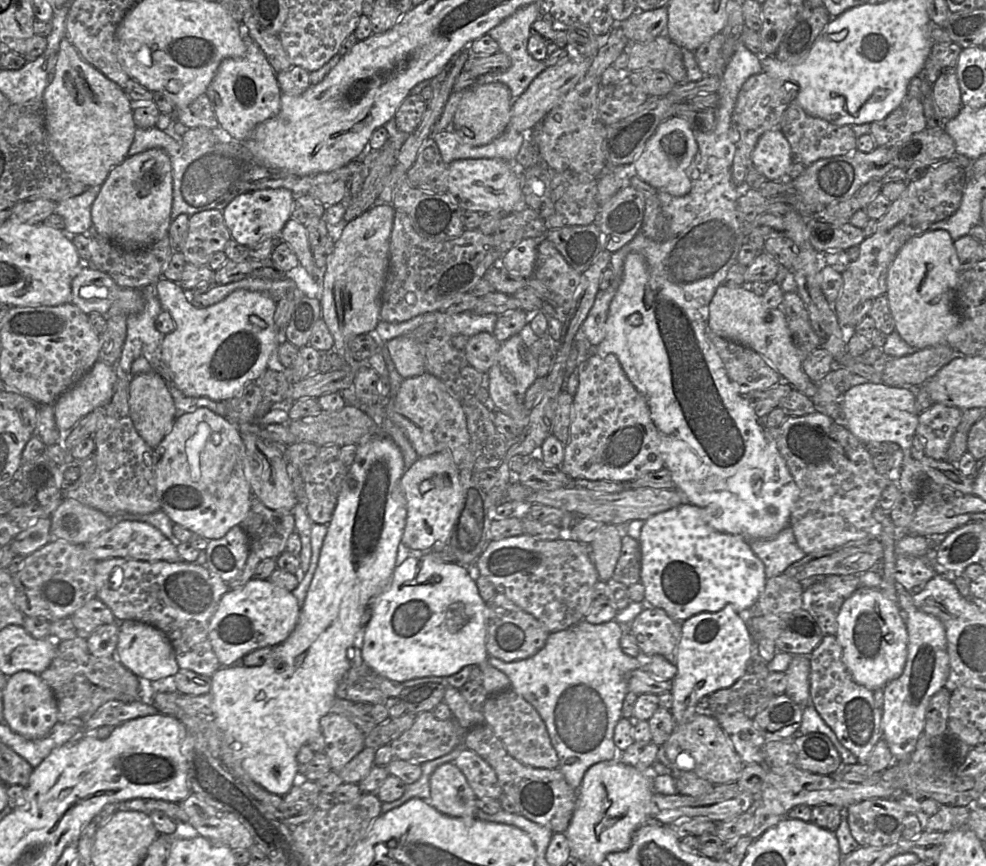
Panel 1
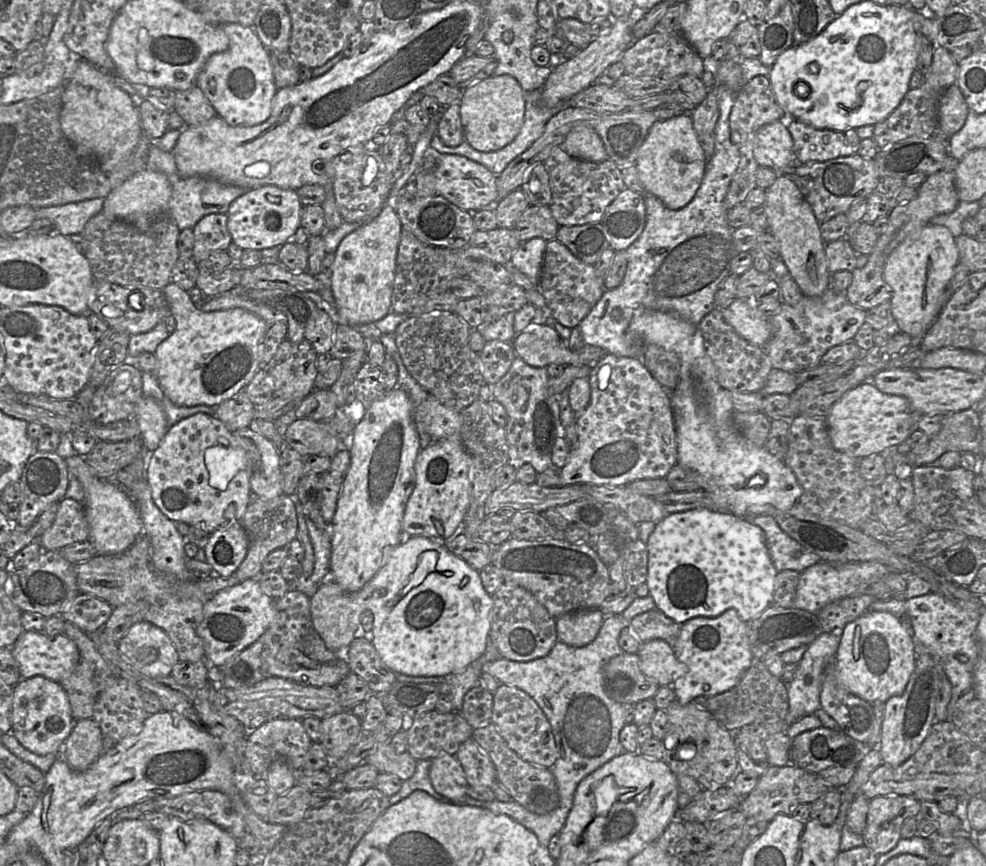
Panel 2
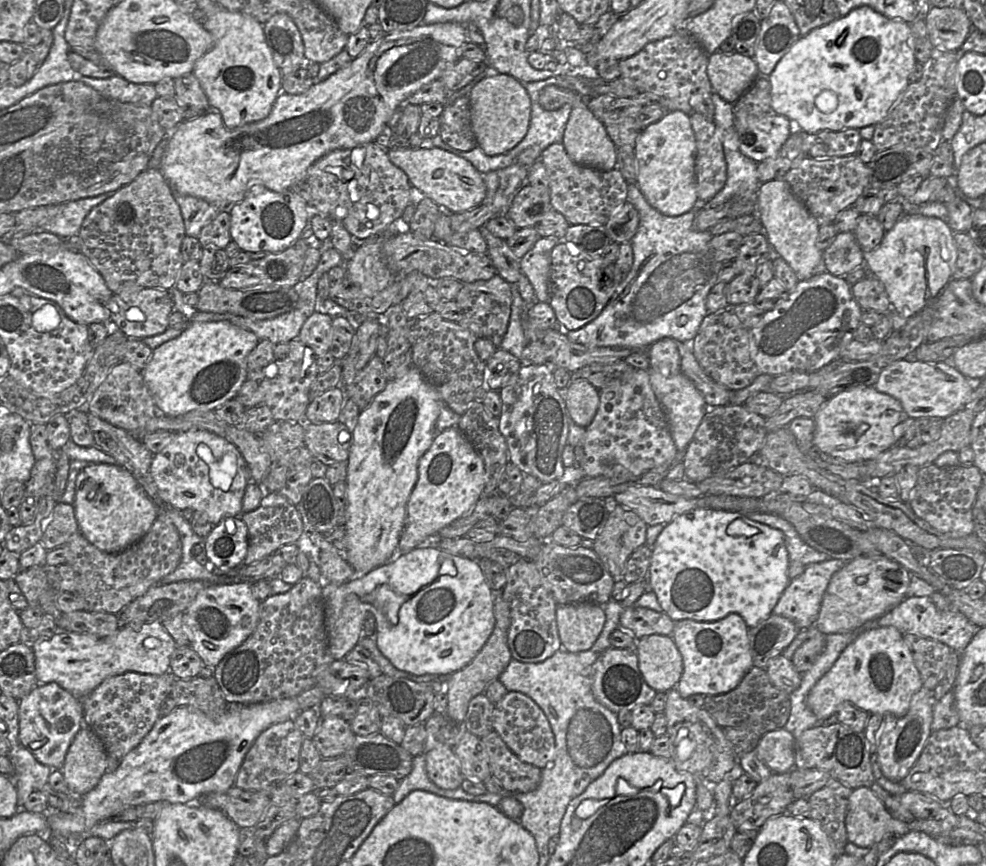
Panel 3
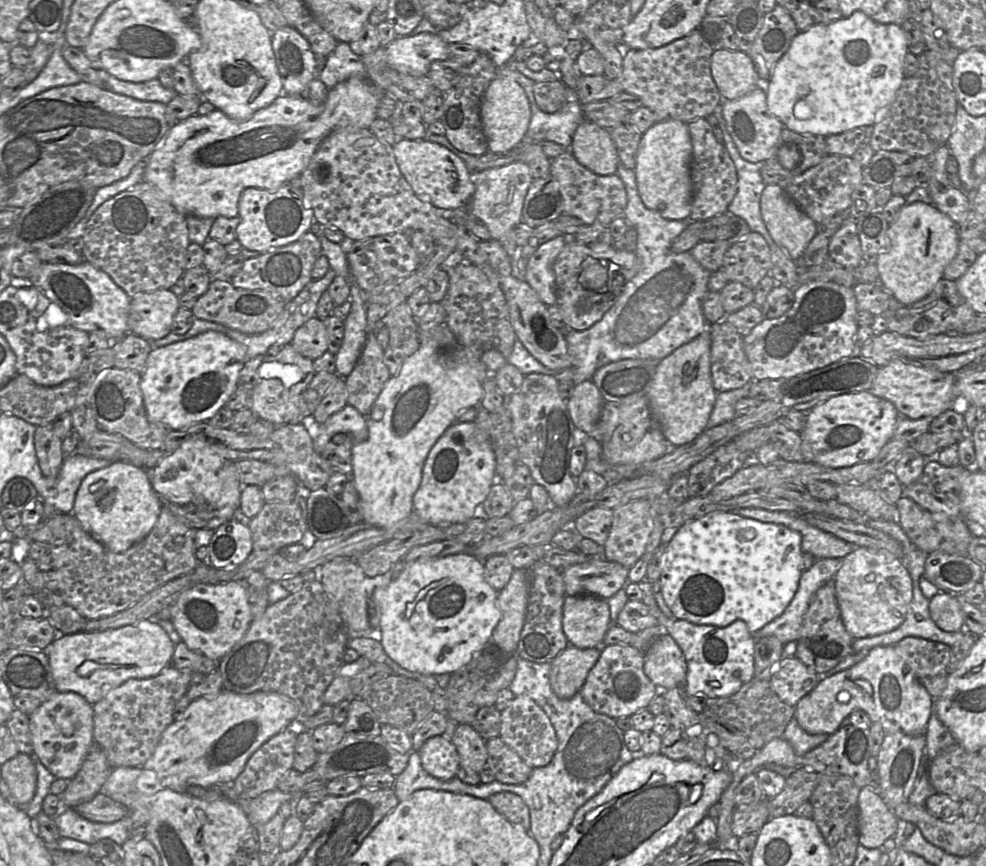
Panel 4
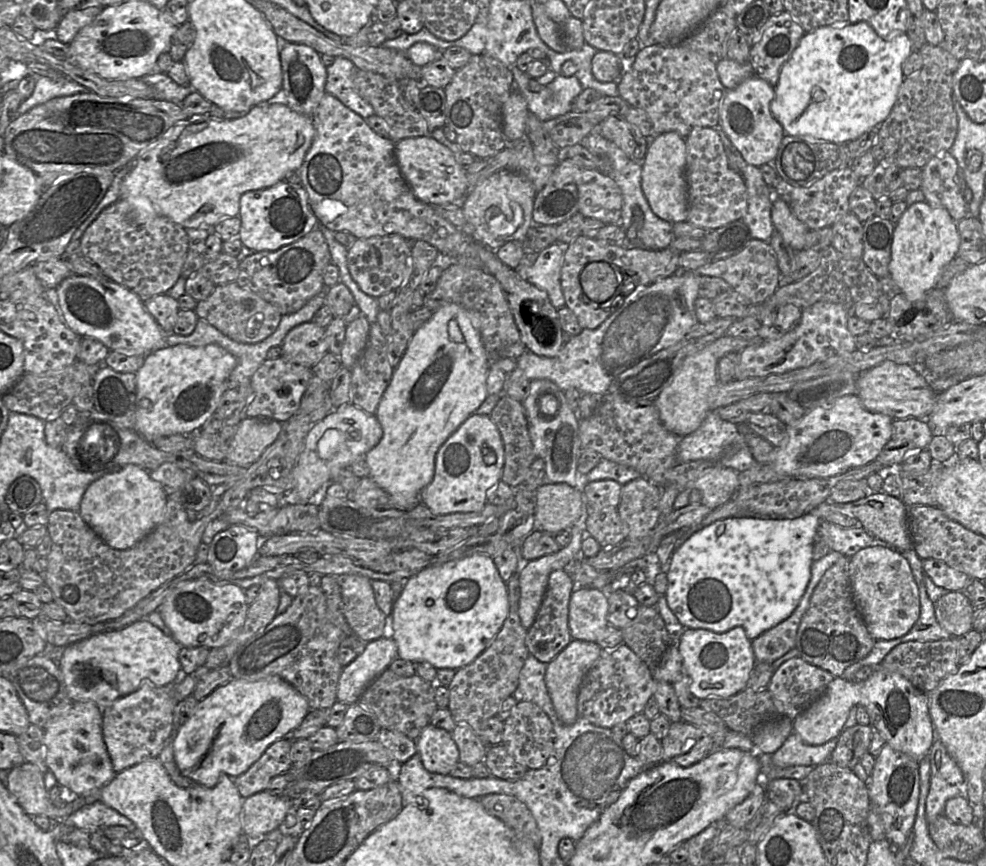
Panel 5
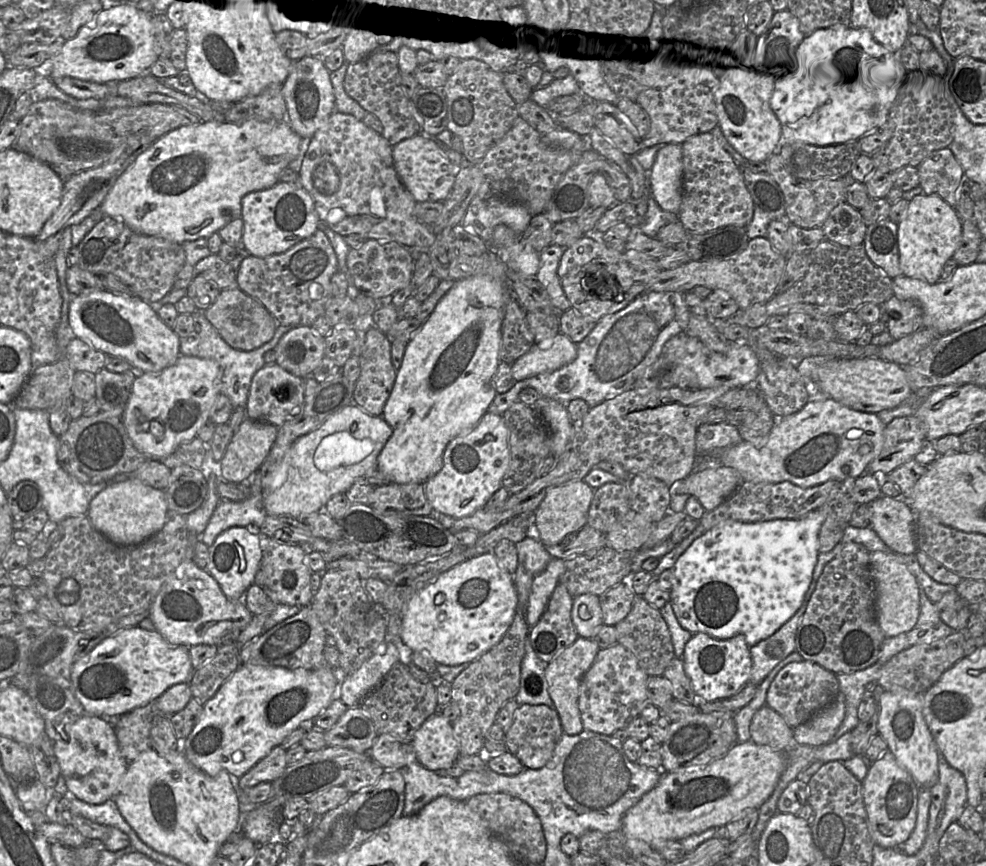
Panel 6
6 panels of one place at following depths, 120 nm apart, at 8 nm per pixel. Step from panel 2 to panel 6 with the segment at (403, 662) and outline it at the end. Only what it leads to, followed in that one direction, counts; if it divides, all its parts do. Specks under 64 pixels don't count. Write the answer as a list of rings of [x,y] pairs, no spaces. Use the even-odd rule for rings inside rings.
[[[485,553],[465,560],[464,562],[442,573],[435,581],[426,585],[411,598],[406,611],[402,616],[401,640],[411,651],[427,651],[432,659],[438,664],[455,666],[463,663],[471,663],[488,652],[503,638],[513,622],[517,603],[518,596],[513,582],[513,576],[500,567],[497,558],[493,553]]]

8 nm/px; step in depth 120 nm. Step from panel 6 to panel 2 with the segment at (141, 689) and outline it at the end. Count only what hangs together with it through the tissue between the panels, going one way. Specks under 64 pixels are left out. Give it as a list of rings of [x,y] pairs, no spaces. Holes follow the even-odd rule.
[[[146,621],[133,624],[118,642],[118,649],[137,671],[151,678],[169,676],[179,661],[168,635]],[[24,631],[11,647],[11,651],[23,679],[40,675],[60,683],[71,675],[80,659],[77,645],[67,636],[48,636],[42,631]]]

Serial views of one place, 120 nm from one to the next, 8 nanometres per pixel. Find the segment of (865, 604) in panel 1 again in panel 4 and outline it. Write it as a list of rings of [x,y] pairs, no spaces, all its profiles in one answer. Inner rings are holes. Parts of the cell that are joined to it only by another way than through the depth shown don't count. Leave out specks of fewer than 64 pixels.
[[[876,646],[859,663],[820,681],[798,702],[795,707],[795,717],[800,727],[807,733],[831,735],[842,727],[841,723],[845,718],[854,710],[860,709],[868,714],[872,723],[880,723],[886,733],[900,732],[917,736],[925,734],[929,718],[933,713],[934,700],[894,646]]]

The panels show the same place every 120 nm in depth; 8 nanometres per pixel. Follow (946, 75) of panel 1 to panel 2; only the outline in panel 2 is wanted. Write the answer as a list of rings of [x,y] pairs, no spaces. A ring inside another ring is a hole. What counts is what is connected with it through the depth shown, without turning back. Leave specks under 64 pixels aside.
[[[957,83],[949,86],[938,103],[937,117],[940,131],[947,137],[960,131],[968,112],[968,105]]]

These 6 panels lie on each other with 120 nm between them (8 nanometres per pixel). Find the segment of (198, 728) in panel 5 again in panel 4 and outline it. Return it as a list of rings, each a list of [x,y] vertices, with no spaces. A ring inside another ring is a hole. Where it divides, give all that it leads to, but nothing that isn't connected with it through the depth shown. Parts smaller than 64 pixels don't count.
[[[222,689],[216,696],[204,696],[191,701],[184,712],[175,719],[162,733],[161,738],[150,758],[142,766],[146,770],[152,770],[157,774],[158,779],[164,788],[173,790],[178,793],[186,793],[186,790],[191,785],[199,785],[208,787],[213,784],[232,784],[232,782],[243,771],[250,756],[272,736],[279,733],[288,727],[297,717],[299,708],[298,705],[290,697],[277,692],[257,691],[249,694],[239,694],[232,691]]]

